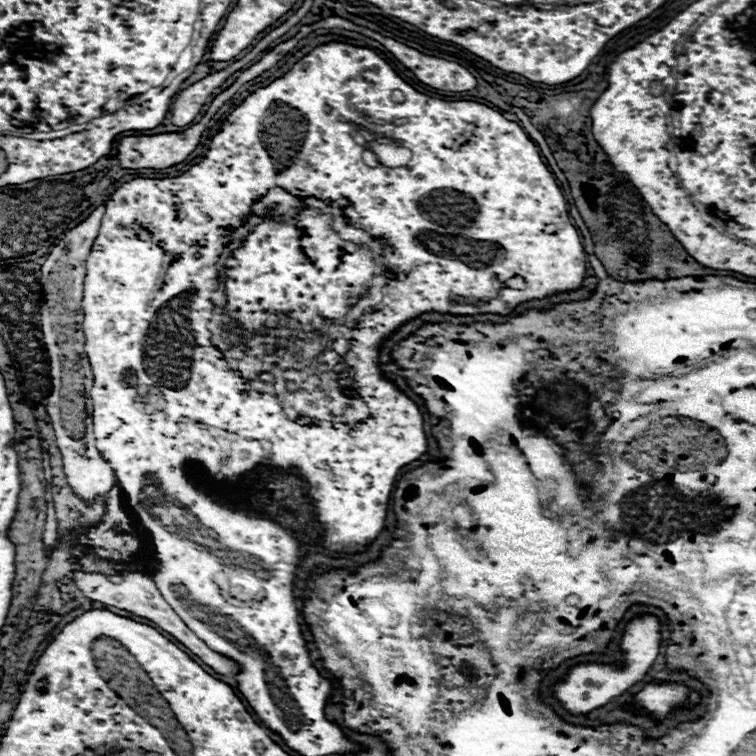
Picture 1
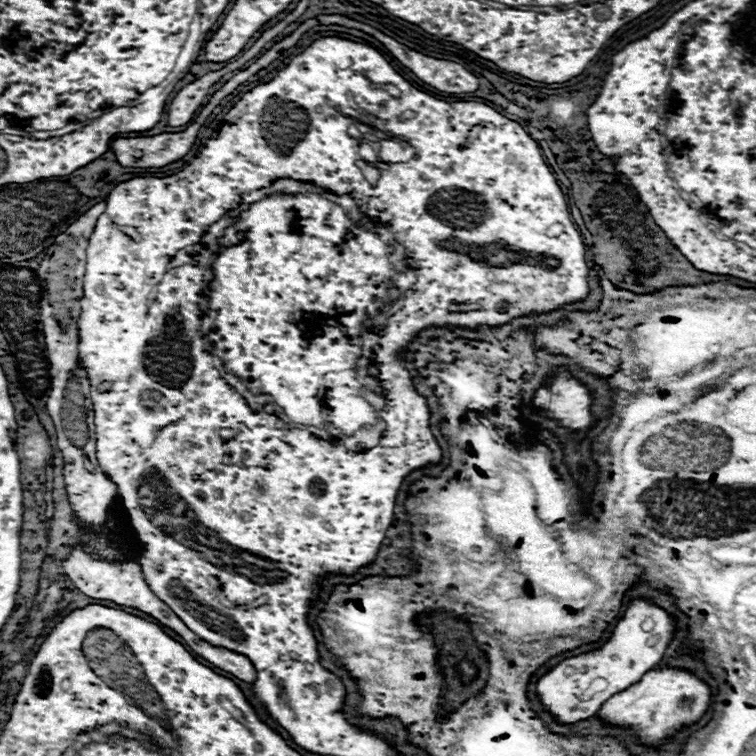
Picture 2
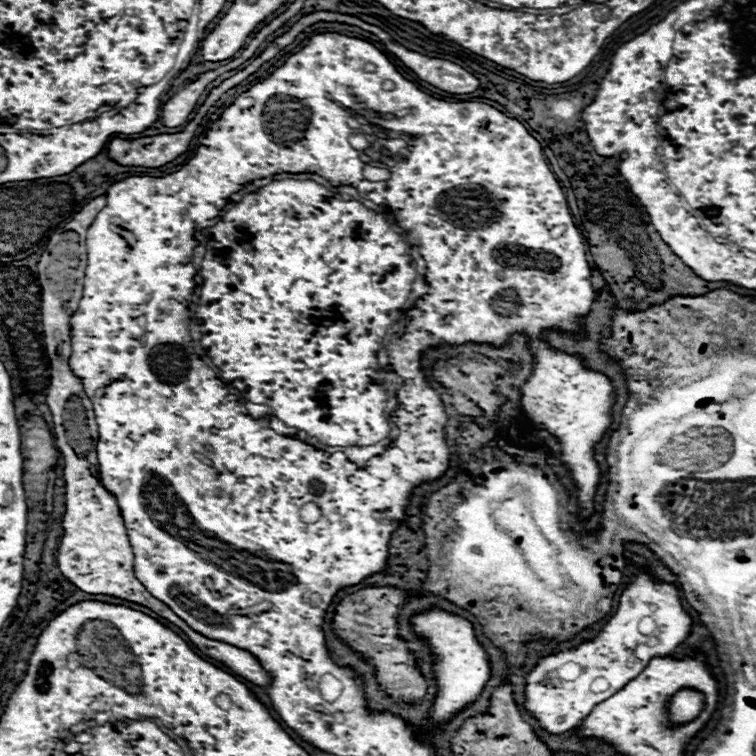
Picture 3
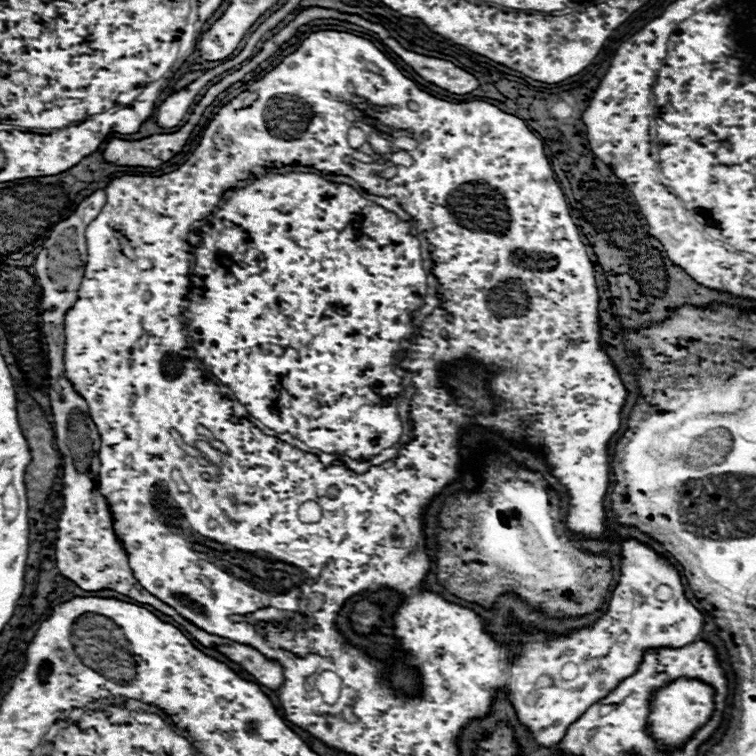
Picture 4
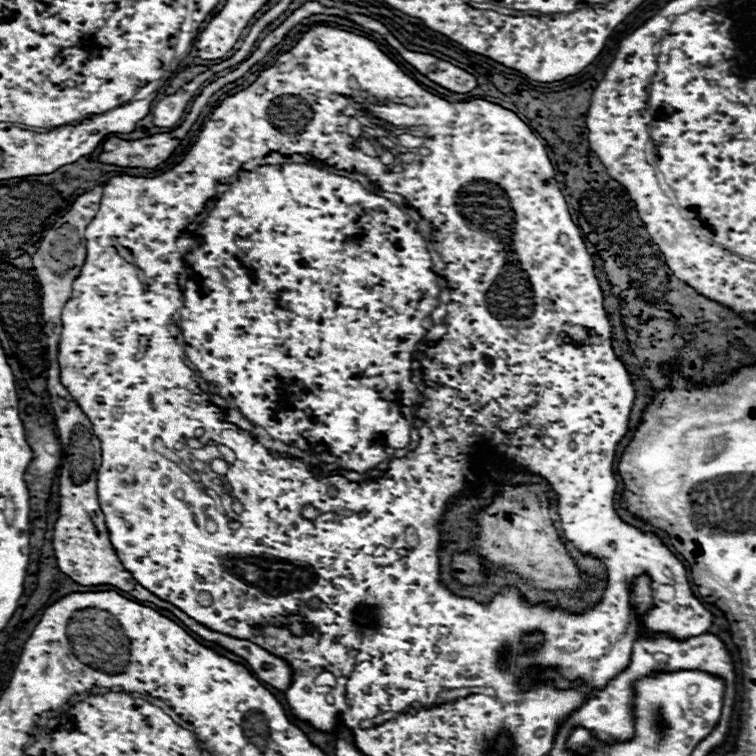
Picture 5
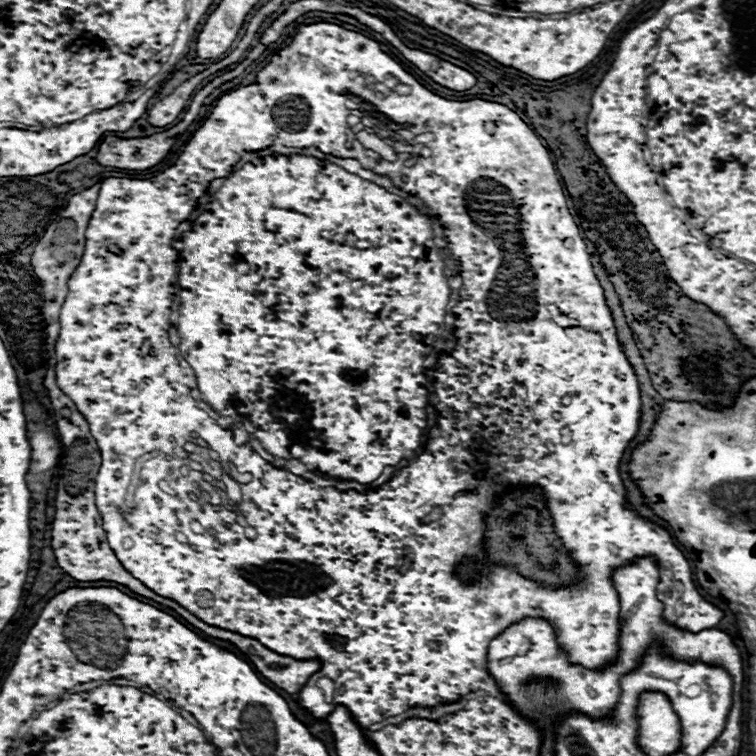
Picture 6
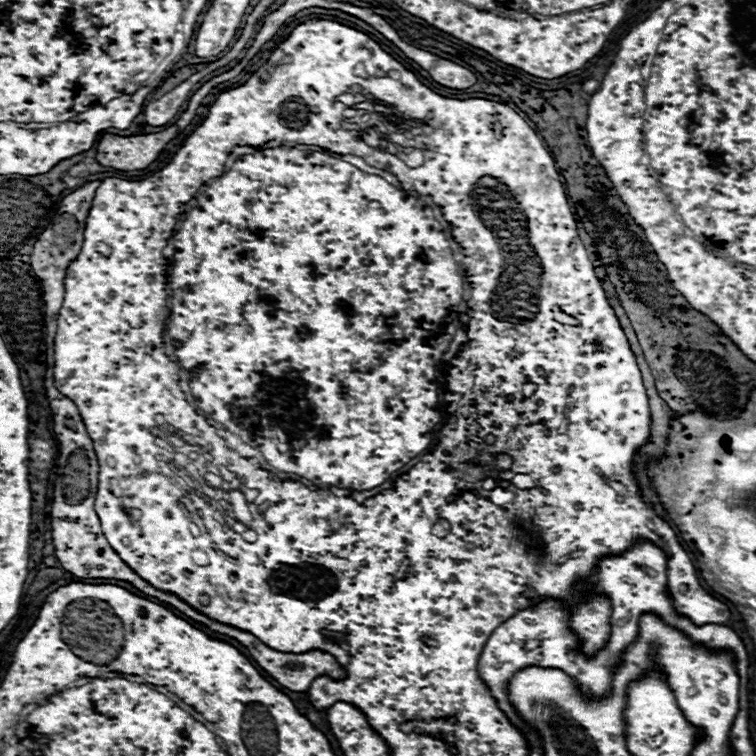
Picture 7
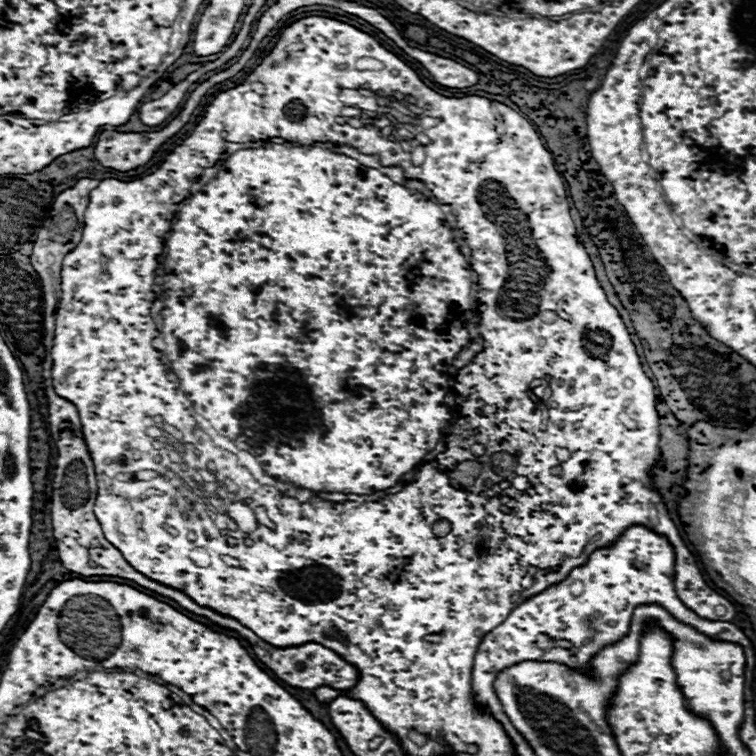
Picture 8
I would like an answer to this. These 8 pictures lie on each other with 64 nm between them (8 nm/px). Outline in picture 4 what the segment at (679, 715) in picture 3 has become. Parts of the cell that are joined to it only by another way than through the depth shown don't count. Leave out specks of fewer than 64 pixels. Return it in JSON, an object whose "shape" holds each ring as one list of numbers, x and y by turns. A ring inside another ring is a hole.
{"shape":[[694,678,676,680,668,684,668,688,662,688,656,694,656,704,652,706,652,712,656,712,656,716,652,716,652,720,656,720,656,724,652,724,652,732,656,732,656,740,668,746,686,742,688,736,710,718,714,710,712,696,714,696,714,690]]}

